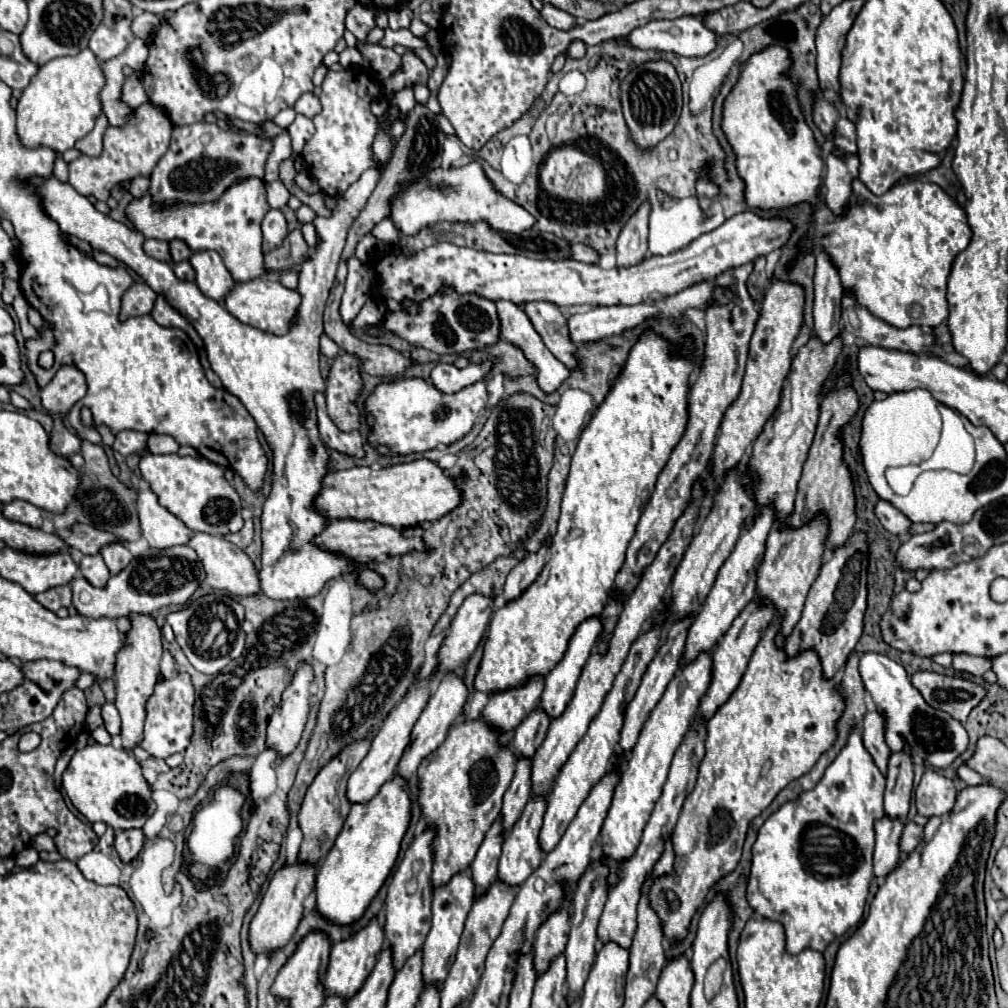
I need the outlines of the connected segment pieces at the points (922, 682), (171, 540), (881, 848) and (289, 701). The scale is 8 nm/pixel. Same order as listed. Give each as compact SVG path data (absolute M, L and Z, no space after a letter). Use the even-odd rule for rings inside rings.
M917 671L911 683L921 691L925 701L941 711L947 711L961 723L987 697L987 689L961 675L941 675L935 671Z
M151 489L137 491L137 511L141 521L141 533L155 549L185 545L193 535L193 531L185 527L183 521L179 521L173 513L159 505L159 499Z
M883 817L875 823L875 855L873 855L873 867L875 877L887 877L897 865L899 865L899 839L903 833L903 823L899 819Z
M299 663L291 683L285 687L281 703L275 707L267 727L267 747L273 747L279 755L289 755L303 733L309 717L313 667Z

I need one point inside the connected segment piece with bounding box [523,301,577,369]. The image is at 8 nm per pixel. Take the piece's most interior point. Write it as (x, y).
(546, 318)

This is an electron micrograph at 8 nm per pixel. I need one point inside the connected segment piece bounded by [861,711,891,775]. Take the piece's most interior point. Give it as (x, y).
(872, 728)

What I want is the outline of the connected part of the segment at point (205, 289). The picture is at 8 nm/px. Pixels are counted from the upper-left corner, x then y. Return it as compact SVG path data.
M195 251L189 257L189 263L193 265L197 273L197 287L203 295L209 299L215 299L223 303L229 289L235 285L231 273L227 271L223 259L217 251Z

